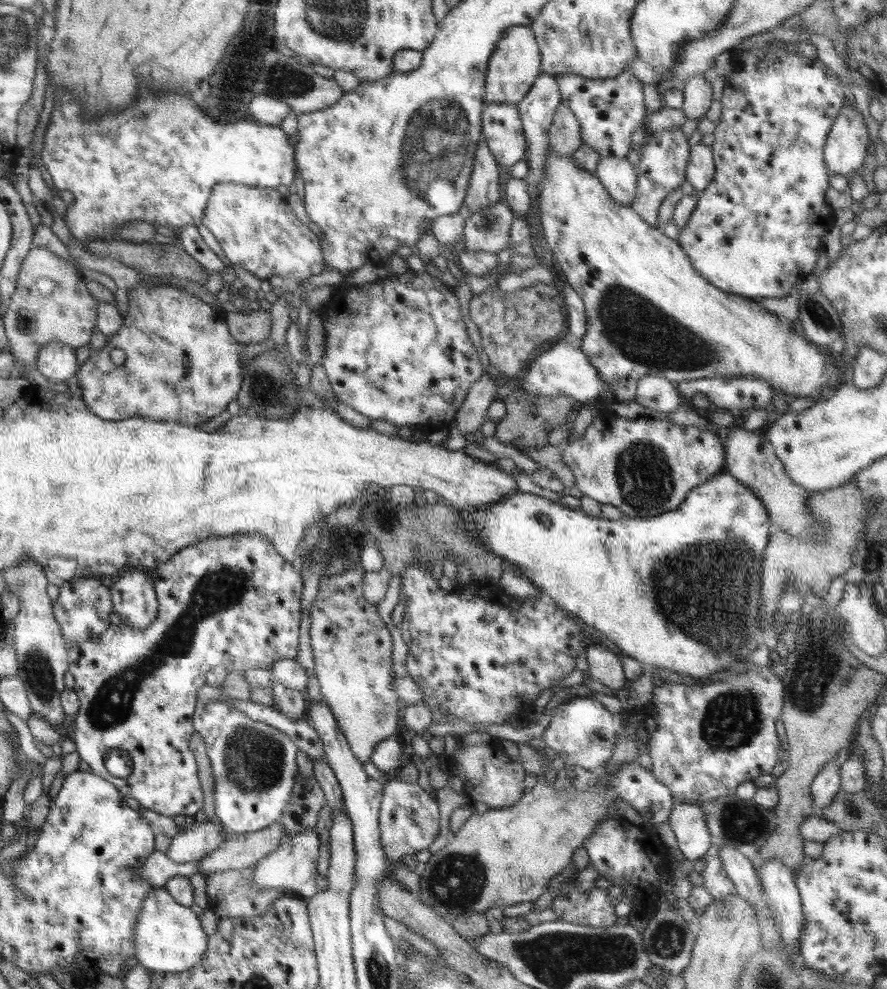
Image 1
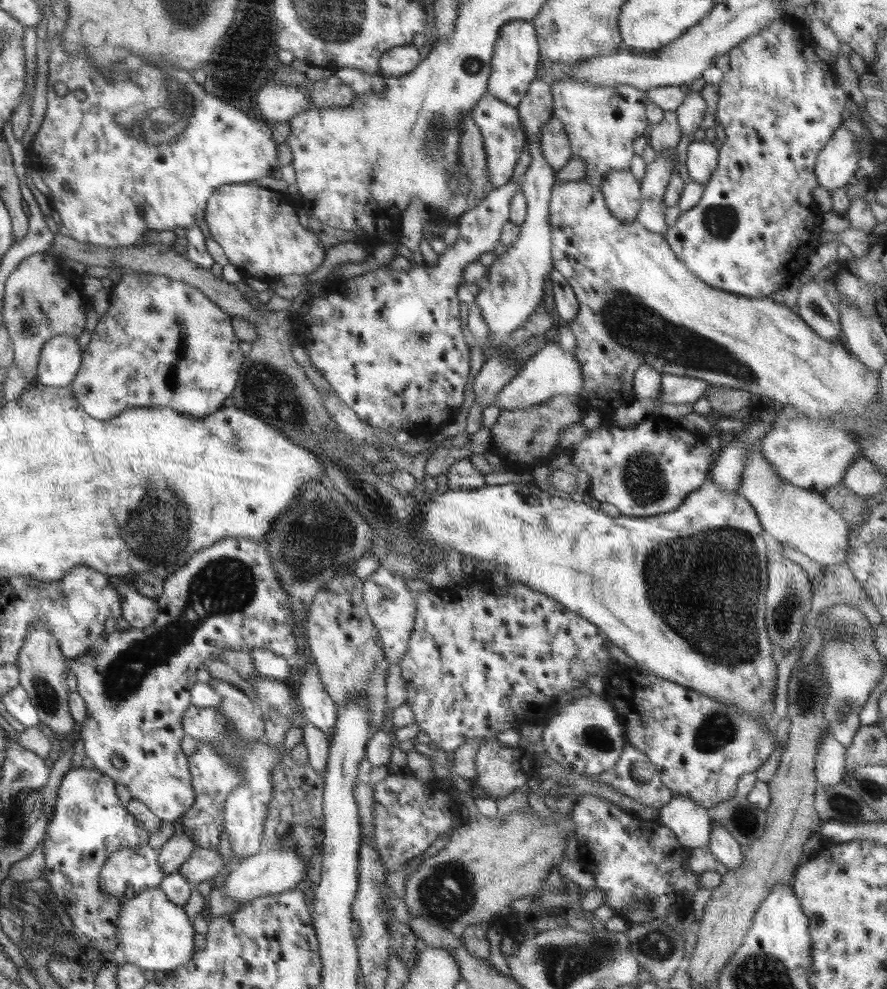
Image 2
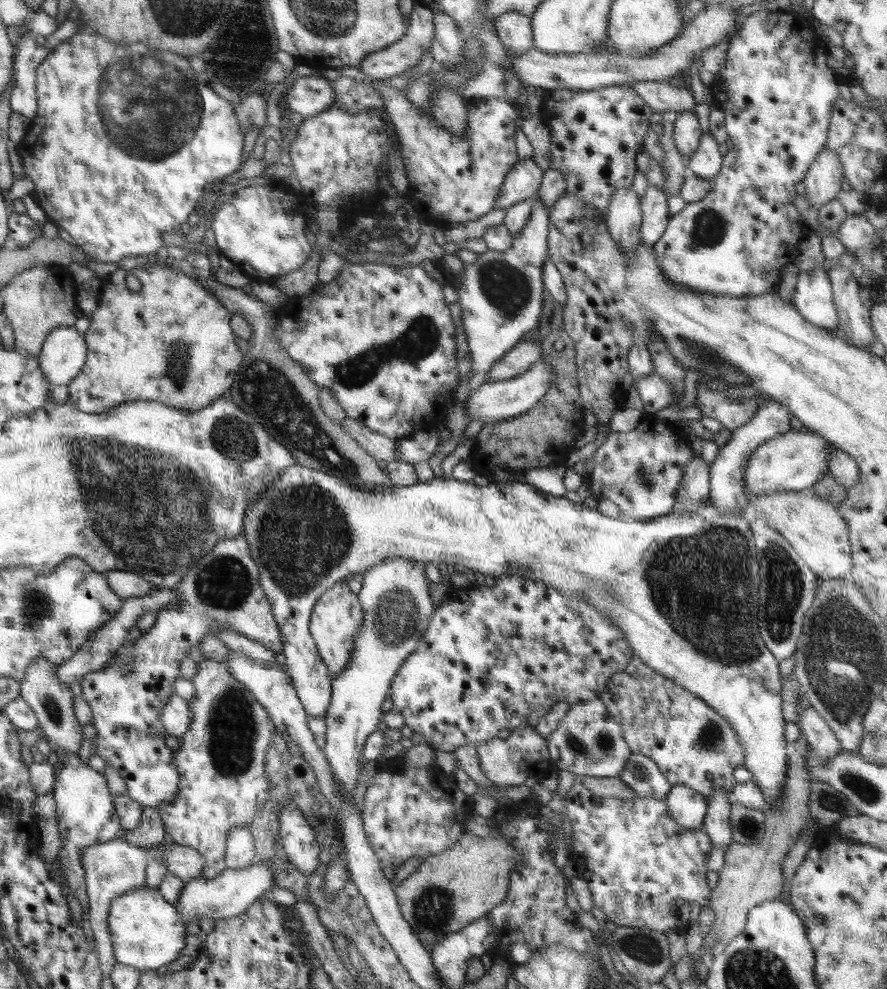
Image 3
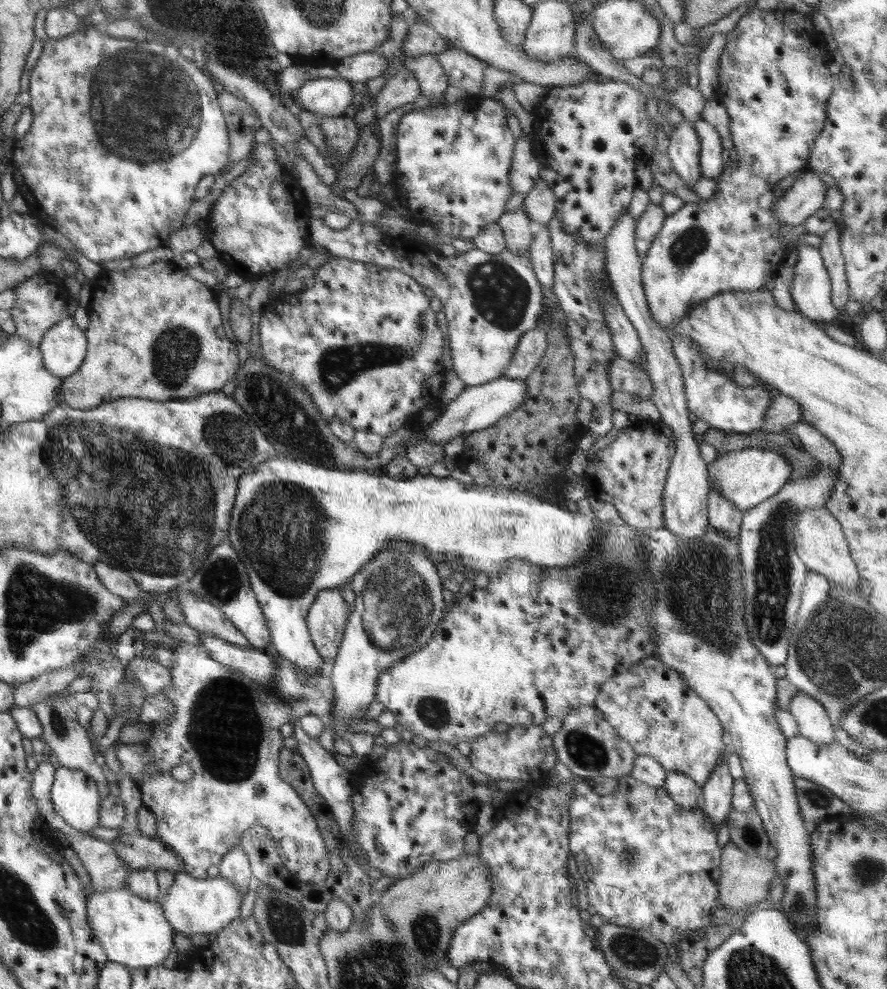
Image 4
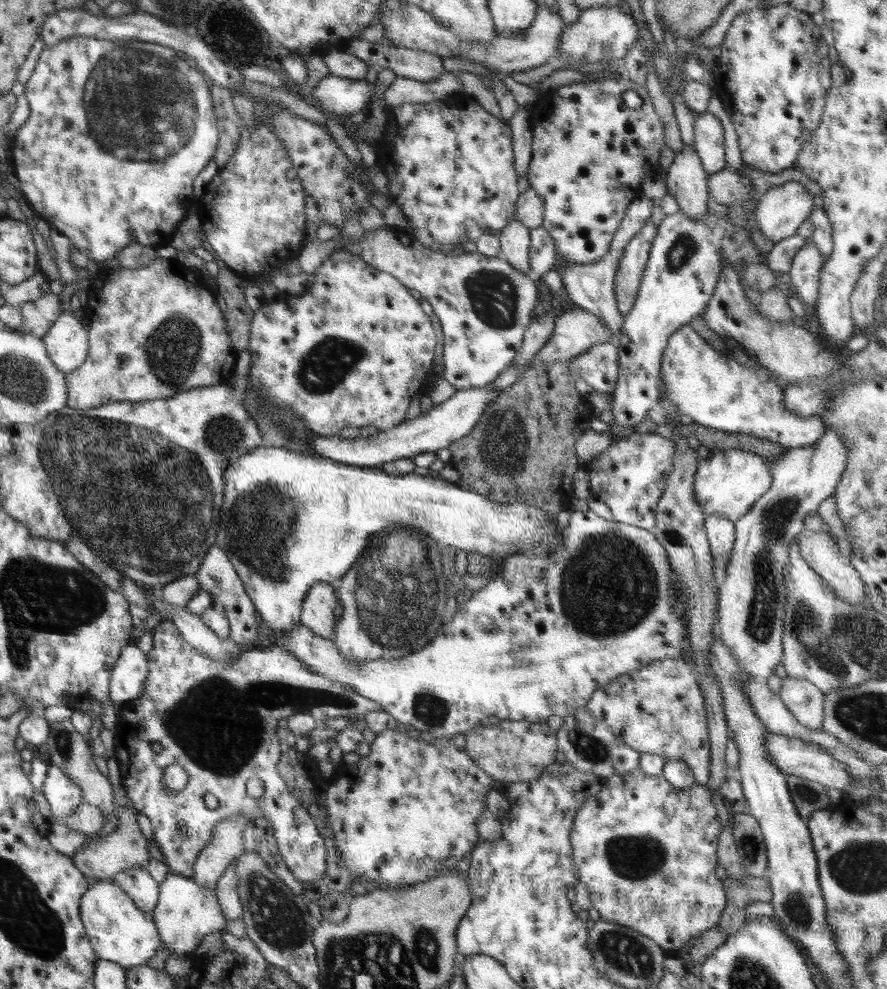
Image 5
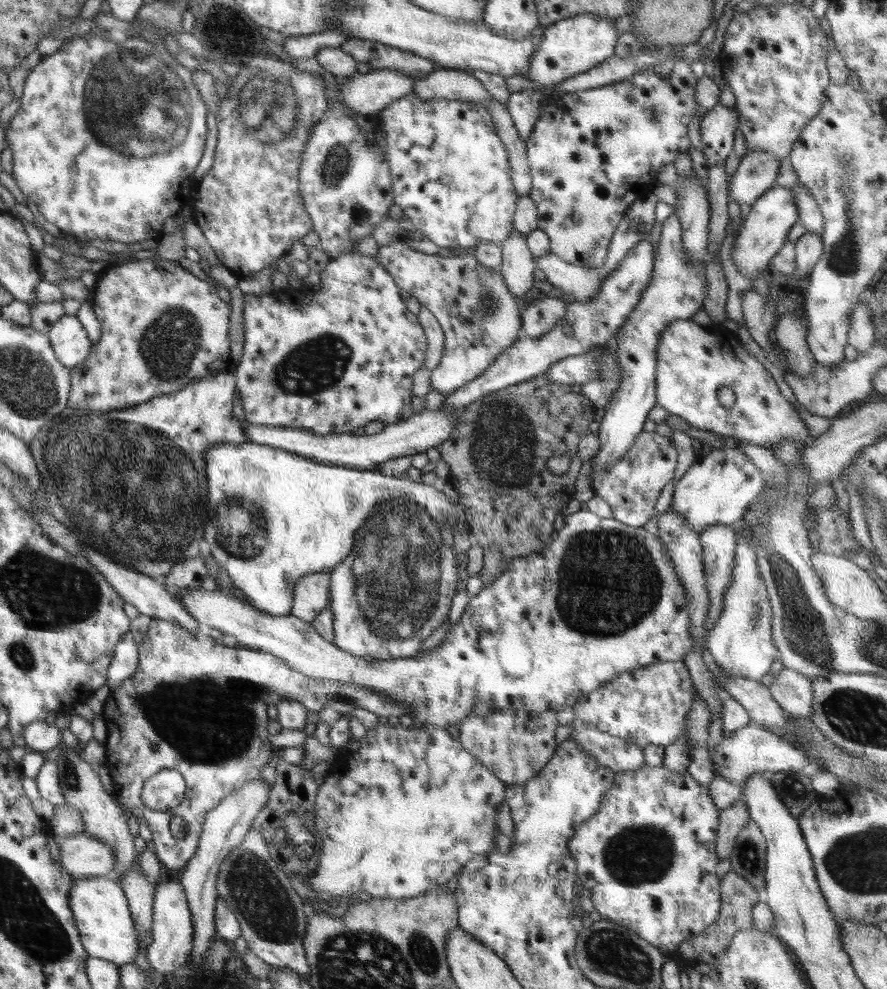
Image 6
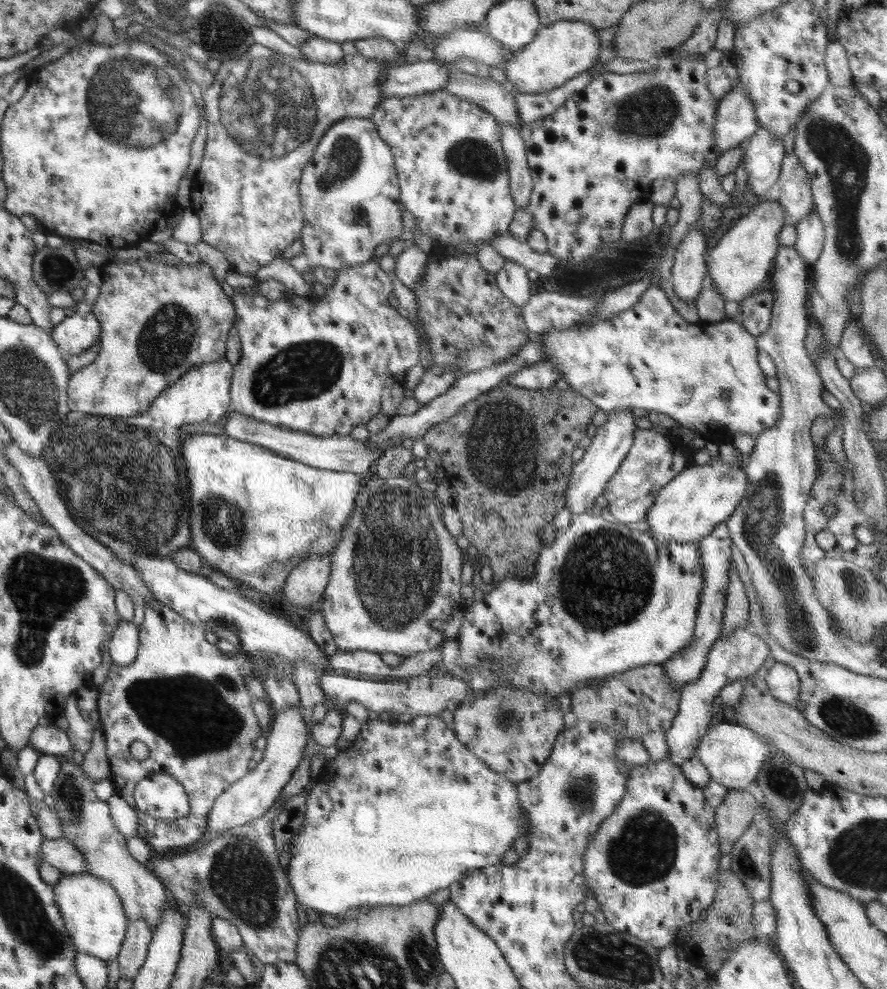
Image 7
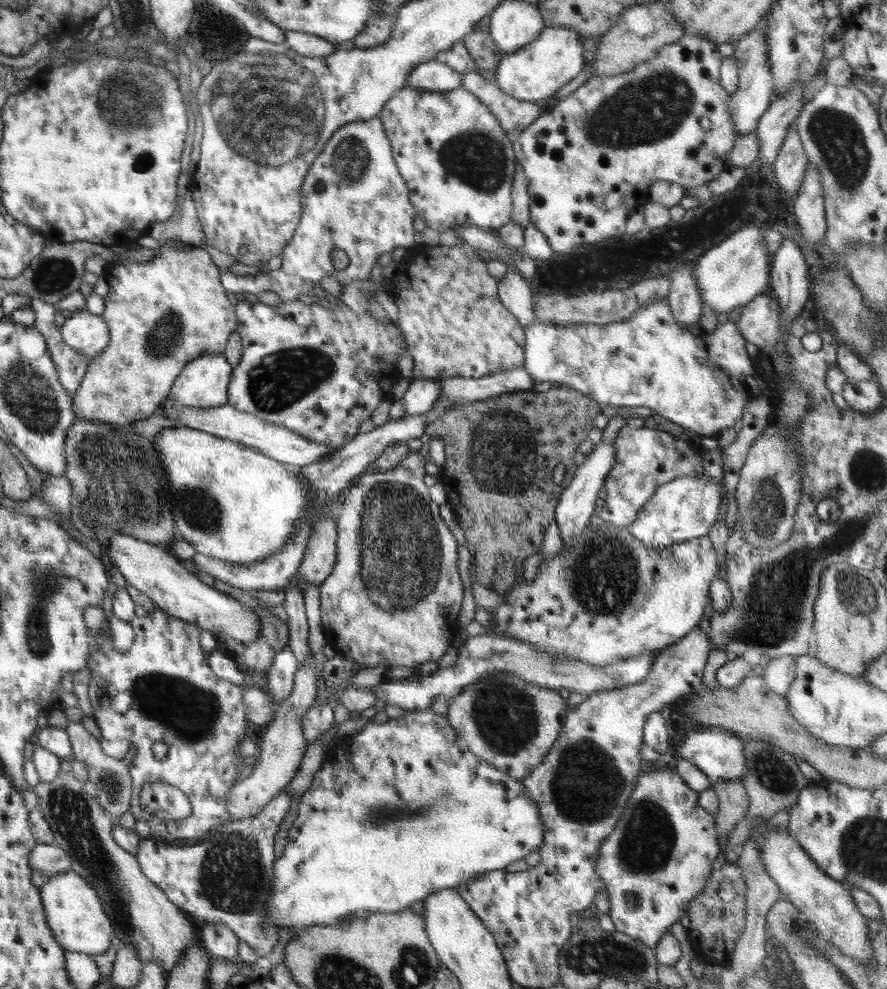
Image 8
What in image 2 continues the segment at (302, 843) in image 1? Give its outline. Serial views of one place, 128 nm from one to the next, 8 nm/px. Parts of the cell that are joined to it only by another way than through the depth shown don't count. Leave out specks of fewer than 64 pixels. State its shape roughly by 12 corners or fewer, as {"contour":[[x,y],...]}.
{"contour":[[265,850],[235,865],[224,893],[245,907],[307,879],[301,854]]}

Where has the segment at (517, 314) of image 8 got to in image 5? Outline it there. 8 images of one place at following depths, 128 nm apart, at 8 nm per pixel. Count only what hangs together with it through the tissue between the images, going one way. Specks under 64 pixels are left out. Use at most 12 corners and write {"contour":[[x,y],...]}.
{"contour":[[512,218],[498,235],[504,260],[530,274],[530,229]]}

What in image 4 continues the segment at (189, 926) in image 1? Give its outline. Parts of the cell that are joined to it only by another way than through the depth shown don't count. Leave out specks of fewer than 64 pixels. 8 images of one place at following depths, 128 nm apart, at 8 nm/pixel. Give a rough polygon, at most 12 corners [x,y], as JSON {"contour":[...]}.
{"contour":[[128,888],[87,900],[108,960],[163,964],[174,927],[160,900]]}

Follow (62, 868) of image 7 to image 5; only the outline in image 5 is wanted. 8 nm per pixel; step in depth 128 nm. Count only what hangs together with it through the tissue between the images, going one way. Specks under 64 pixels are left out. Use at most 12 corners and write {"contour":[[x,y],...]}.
{"contour":[[119,812],[114,832],[89,838],[73,854],[91,881],[150,862],[138,813]]}

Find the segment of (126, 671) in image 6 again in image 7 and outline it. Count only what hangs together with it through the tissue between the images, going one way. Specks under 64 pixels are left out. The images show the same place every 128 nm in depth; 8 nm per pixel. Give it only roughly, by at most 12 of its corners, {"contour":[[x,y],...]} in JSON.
{"contour":[[121,620],[112,632],[113,664],[128,666],[136,658],[139,630]]}

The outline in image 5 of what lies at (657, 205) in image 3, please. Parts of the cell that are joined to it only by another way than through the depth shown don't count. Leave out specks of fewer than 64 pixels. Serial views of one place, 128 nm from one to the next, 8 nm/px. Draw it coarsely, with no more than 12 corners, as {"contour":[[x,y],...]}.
{"contour":[[648,219],[619,260],[614,288],[626,316],[634,305],[658,225]]}

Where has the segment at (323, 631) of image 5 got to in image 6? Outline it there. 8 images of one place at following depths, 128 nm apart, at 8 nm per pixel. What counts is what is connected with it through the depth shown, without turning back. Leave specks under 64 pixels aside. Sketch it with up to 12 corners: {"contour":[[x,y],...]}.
{"contour":[[329,574],[294,586],[291,614],[310,623],[329,602]]}

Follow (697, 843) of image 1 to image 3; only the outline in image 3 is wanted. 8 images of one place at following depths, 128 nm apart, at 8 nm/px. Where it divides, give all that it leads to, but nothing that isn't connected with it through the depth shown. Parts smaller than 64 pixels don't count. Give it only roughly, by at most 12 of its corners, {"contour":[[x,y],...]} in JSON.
{"contour":[[686,786],[665,799],[669,818],[687,832],[701,830],[706,800]]}

